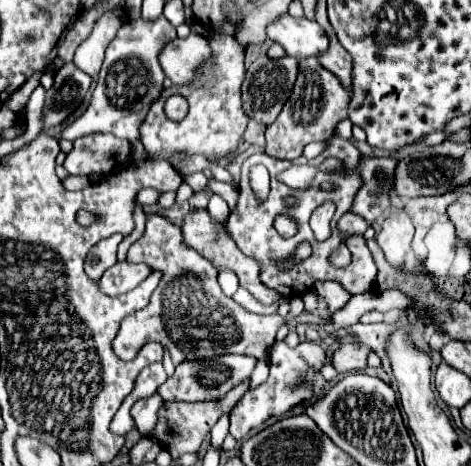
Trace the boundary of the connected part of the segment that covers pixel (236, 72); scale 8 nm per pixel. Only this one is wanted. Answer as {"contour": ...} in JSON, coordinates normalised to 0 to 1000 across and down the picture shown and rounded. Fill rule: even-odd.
{"contour":[[[444,75],[444,92],[452,101],[456,127],[448,127],[448,148],[461,157],[461,170],[448,170],[439,187],[363,187],[342,200],[342,208],[321,225],[299,277],[295,303],[312,328],[316,345],[355,345],[363,350],[367,328],[414,333],[427,328],[444,350],[461,350],[486,333],[495,333],[507,315],[507,303],[524,277],[529,251],[516,238],[512,221],[512,178],[520,170],[516,148],[516,101],[490,75]],[[363,204],[389,204],[401,217],[401,242],[384,260],[363,260],[350,247],[350,217]]]}

